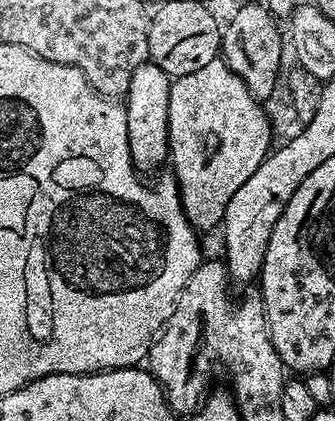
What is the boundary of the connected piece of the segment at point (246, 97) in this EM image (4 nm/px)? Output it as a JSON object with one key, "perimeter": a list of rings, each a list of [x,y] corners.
{"perimeter":[[[222,60],[173,81],[169,96],[170,167],[180,188],[184,215],[197,231],[217,229],[223,223],[230,196],[254,176],[254,168],[273,149],[272,126],[260,106],[244,81]]]}

